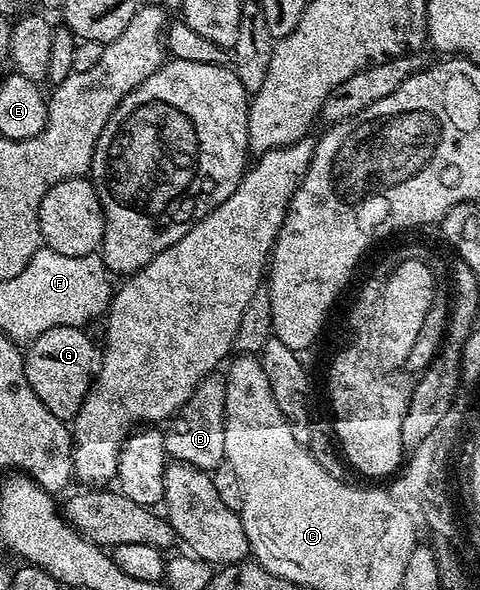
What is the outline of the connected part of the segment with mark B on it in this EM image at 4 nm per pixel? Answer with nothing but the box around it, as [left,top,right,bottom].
[165,374,226,472]

